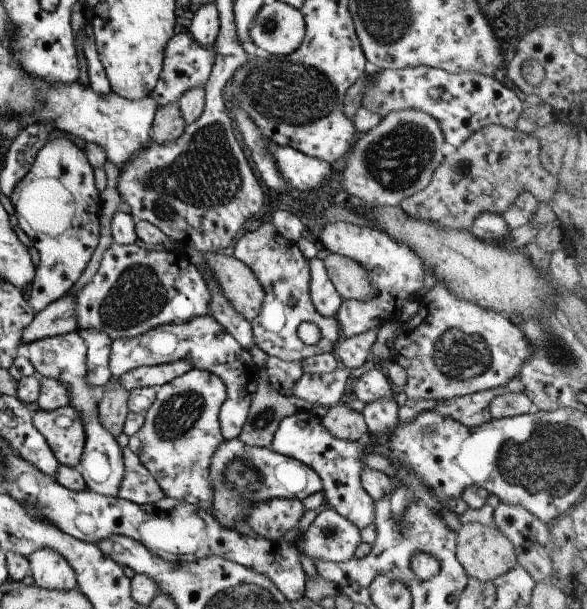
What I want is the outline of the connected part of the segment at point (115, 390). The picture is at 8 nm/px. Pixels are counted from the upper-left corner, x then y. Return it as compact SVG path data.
M115 378L107 381L103 388L103 399L98 402L99 418L102 425L116 437L124 432L124 424L130 413L128 409L130 391Z

